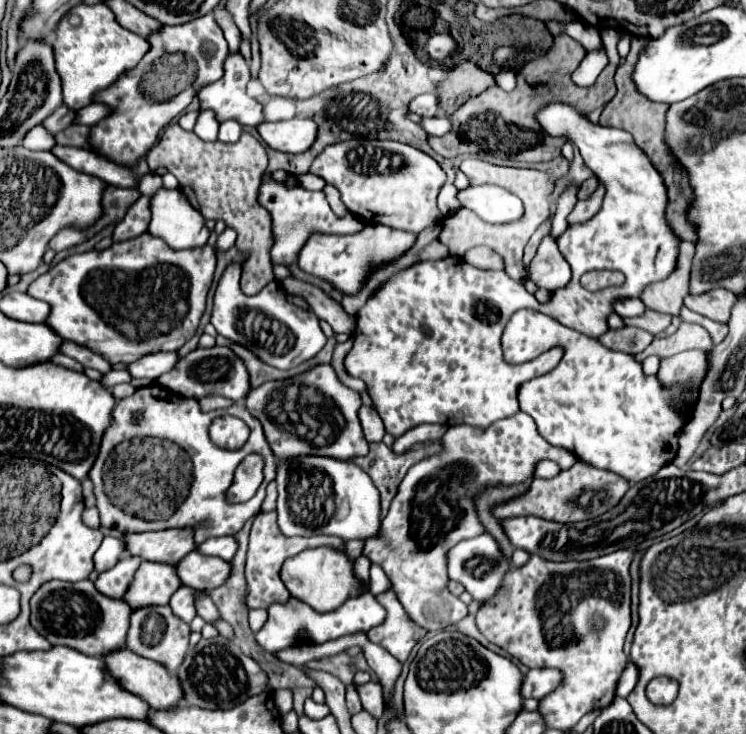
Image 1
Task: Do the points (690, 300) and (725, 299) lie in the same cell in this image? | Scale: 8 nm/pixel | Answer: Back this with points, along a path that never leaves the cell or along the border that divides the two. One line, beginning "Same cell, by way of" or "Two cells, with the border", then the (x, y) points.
Same cell, by way of (705, 305)

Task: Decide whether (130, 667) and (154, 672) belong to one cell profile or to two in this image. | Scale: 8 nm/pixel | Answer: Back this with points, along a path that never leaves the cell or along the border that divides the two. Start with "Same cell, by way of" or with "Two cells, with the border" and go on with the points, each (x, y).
Same cell, by way of (142, 672)

